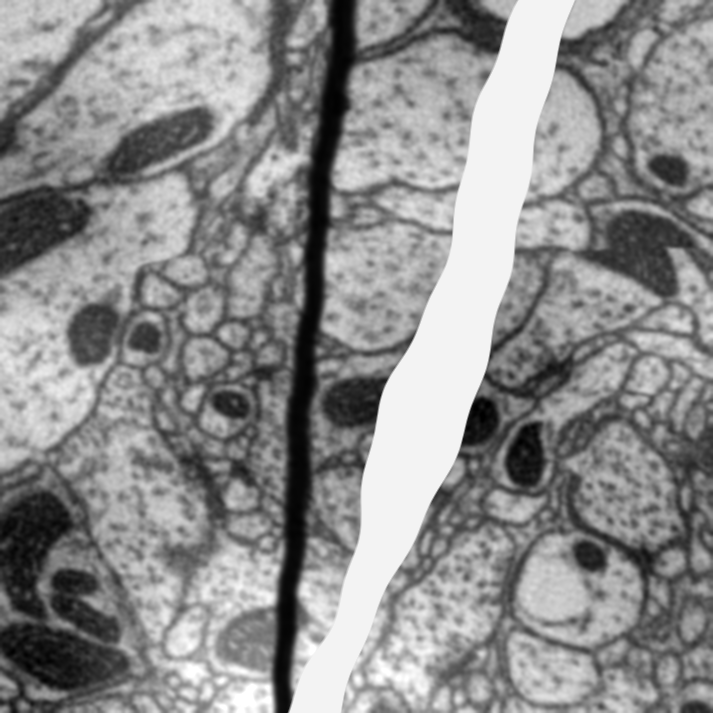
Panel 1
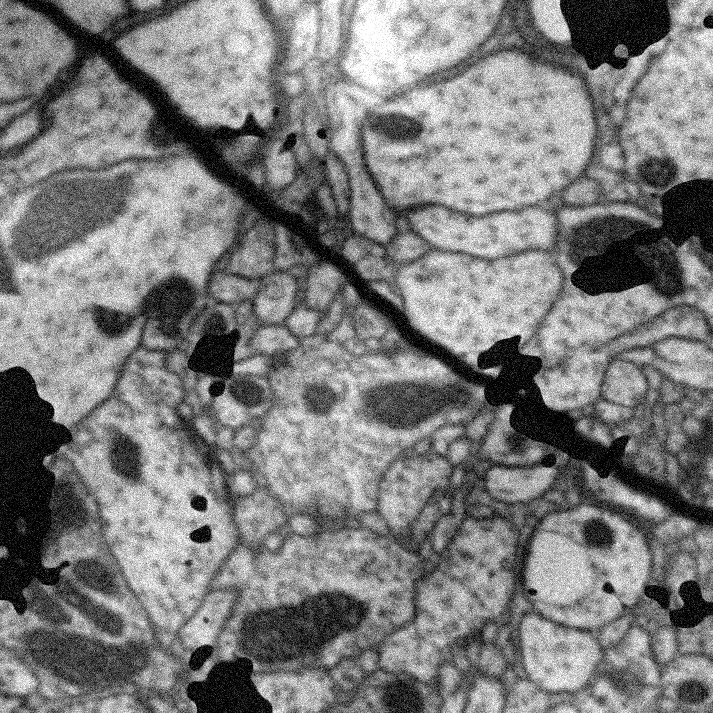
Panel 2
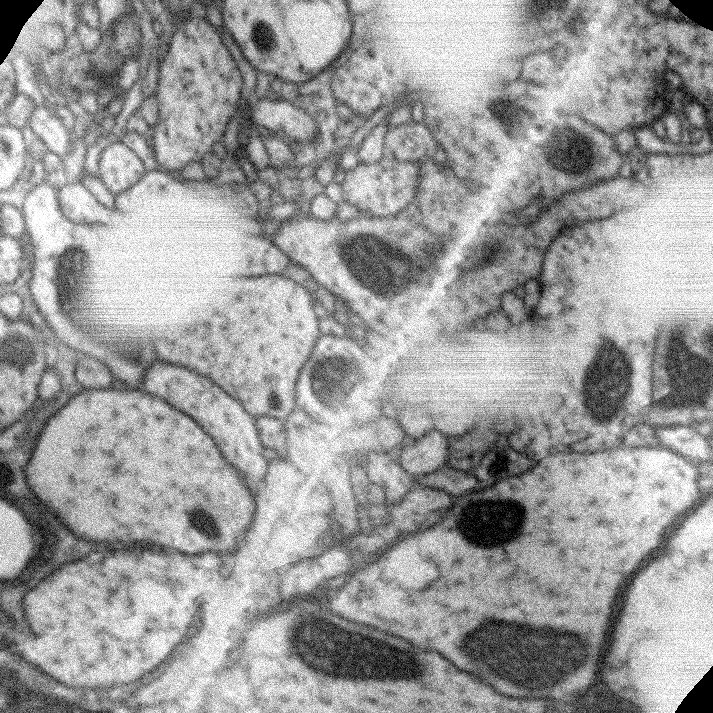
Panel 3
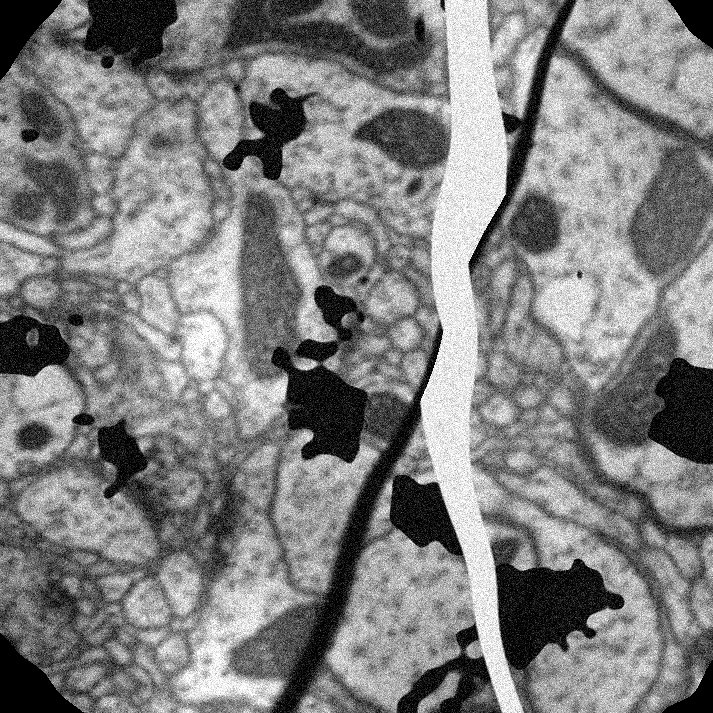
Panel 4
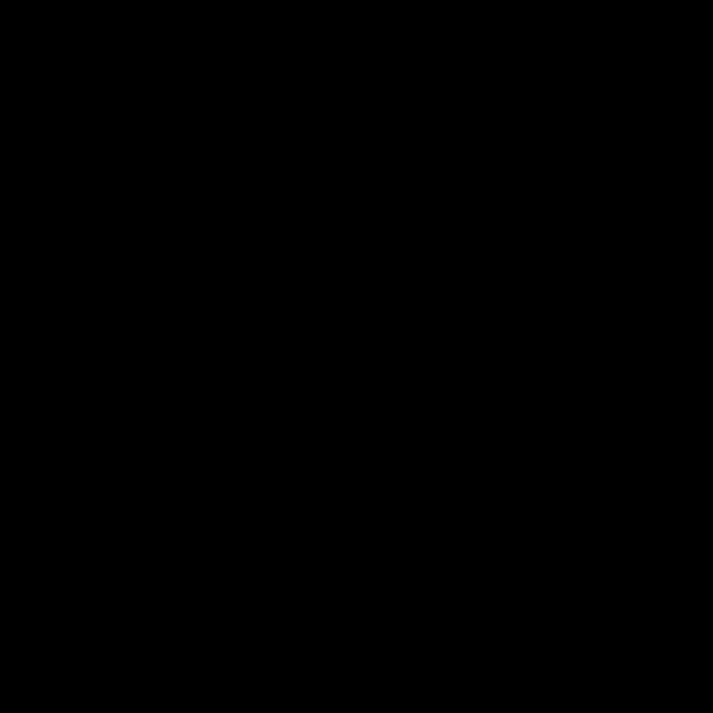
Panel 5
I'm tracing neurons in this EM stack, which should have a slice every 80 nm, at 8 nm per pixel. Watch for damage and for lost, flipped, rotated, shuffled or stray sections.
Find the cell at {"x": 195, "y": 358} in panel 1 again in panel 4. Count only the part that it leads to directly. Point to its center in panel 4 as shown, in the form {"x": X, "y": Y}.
{"x": 393, "y": 295}

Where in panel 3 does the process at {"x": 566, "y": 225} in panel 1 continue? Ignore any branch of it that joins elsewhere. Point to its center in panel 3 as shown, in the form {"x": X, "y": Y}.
{"x": 237, "y": 437}

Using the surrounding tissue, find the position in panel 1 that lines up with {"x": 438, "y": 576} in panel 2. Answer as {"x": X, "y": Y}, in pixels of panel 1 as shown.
{"x": 431, "y": 590}

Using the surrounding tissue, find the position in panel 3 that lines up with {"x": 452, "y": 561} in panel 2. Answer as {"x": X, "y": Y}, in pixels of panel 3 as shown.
{"x": 400, "y": 100}

